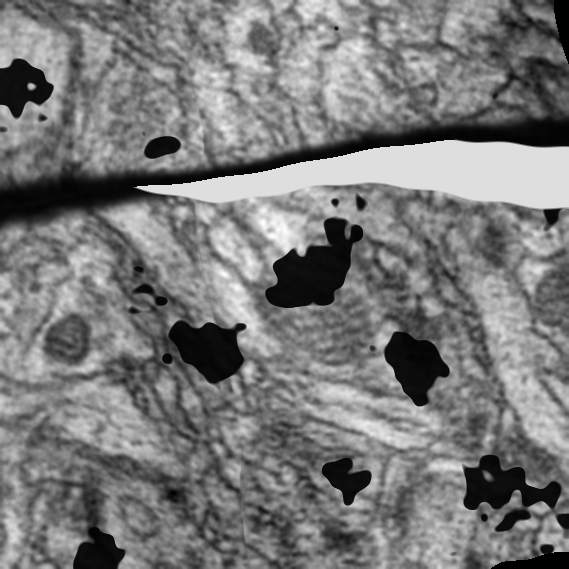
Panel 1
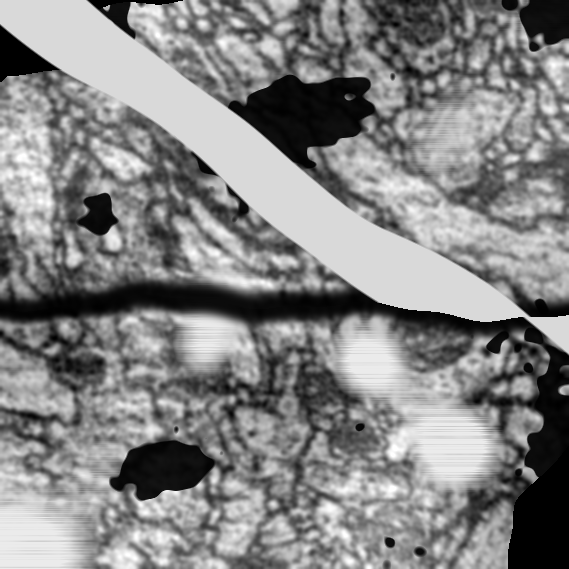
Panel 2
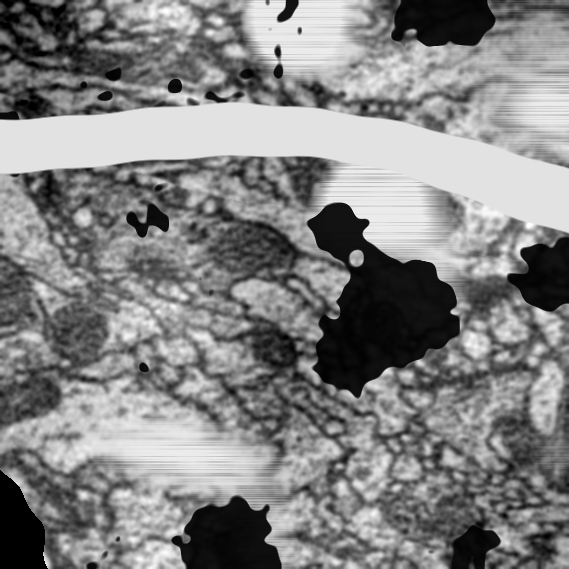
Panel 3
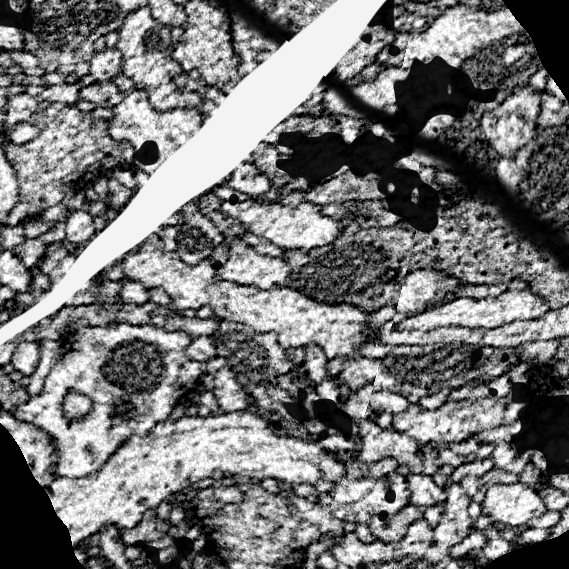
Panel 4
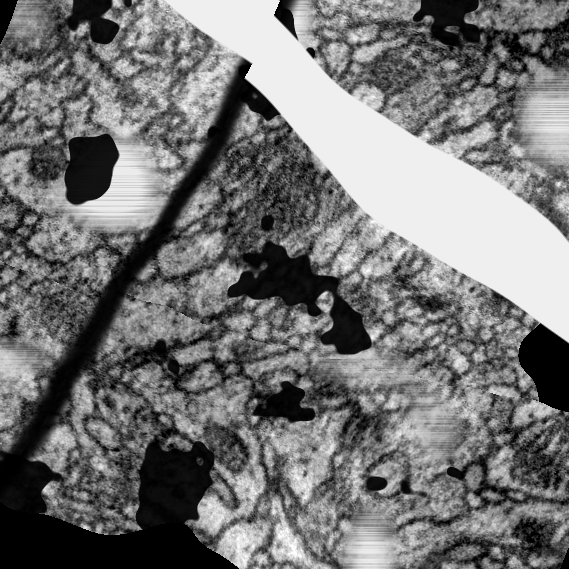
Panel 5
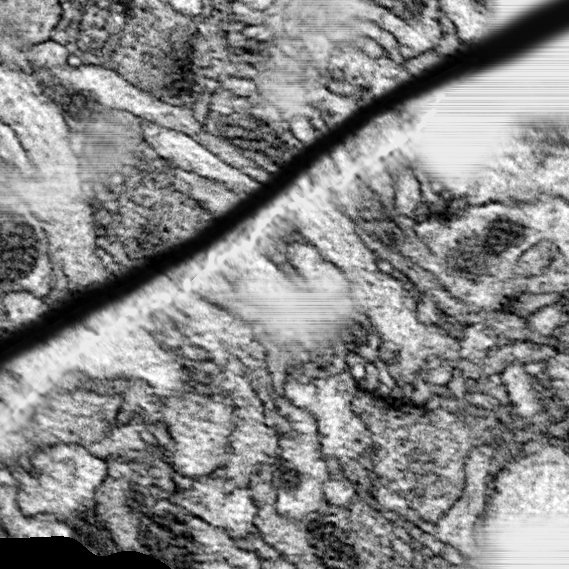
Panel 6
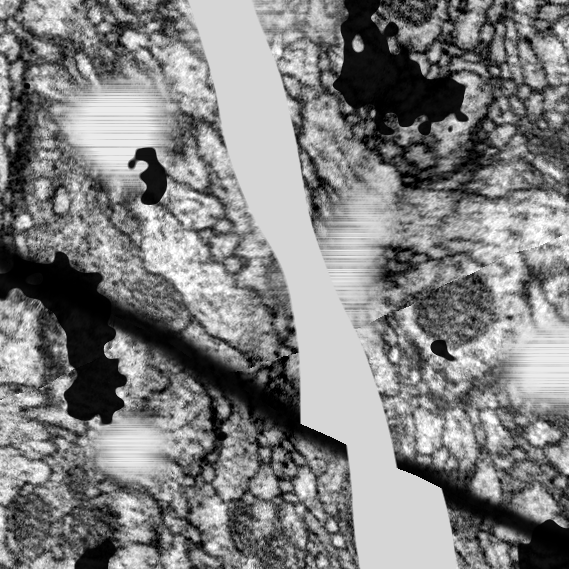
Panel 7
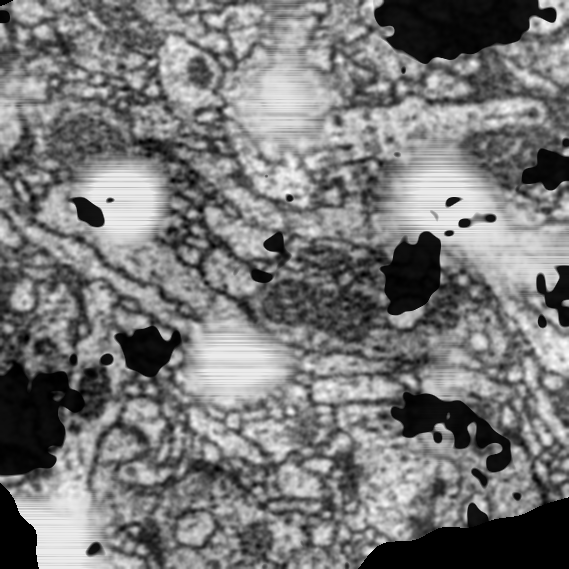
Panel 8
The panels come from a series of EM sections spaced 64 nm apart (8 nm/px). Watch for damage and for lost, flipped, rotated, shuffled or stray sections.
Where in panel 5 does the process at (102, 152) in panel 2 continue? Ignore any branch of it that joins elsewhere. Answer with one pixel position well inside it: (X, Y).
(373, 231)

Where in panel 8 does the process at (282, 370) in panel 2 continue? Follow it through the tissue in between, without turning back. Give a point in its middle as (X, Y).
(152, 120)

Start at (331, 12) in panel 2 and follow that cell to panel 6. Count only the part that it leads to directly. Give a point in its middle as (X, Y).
(319, 47)

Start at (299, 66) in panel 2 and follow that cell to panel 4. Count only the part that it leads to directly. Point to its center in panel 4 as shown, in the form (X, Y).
(376, 443)

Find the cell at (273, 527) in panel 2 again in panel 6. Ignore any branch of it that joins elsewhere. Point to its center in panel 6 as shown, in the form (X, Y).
(338, 491)

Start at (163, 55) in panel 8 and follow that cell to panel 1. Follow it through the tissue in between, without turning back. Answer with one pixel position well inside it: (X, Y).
(250, 36)

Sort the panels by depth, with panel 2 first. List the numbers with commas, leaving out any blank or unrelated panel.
2, 7, 3, 4, 6, 1, 5, 8

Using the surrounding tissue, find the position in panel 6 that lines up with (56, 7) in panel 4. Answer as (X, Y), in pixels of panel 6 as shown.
(349, 568)

